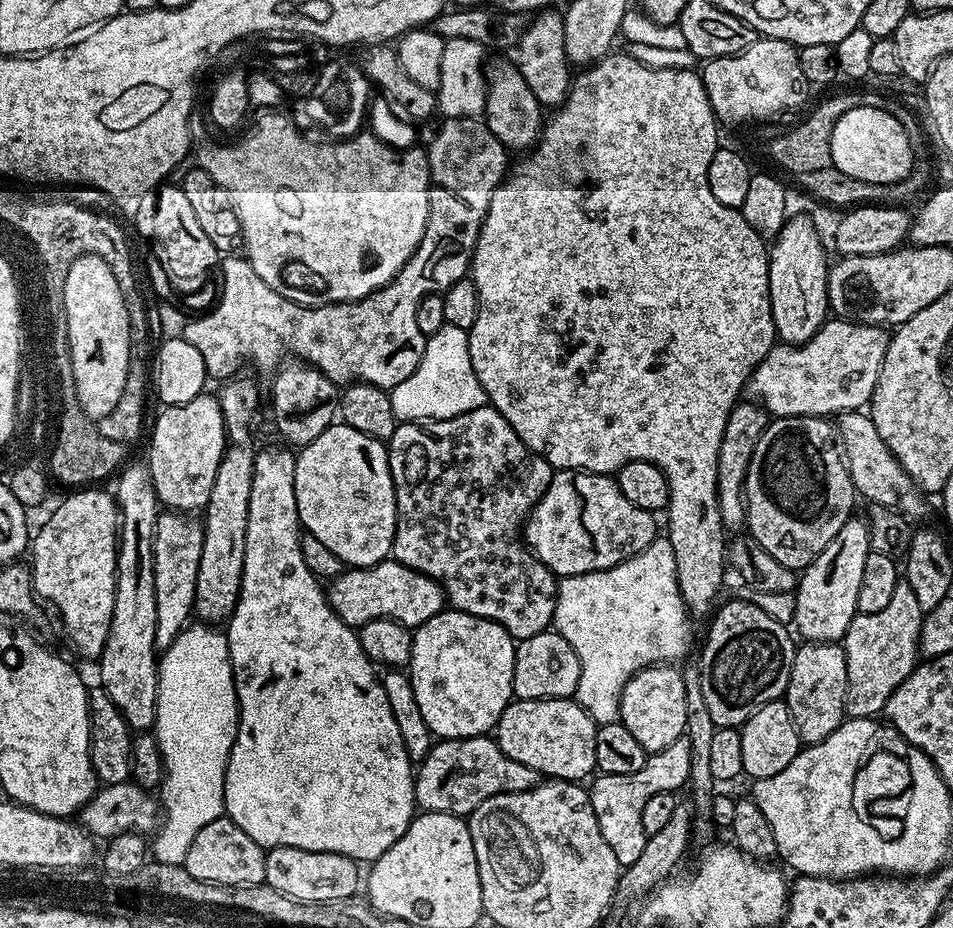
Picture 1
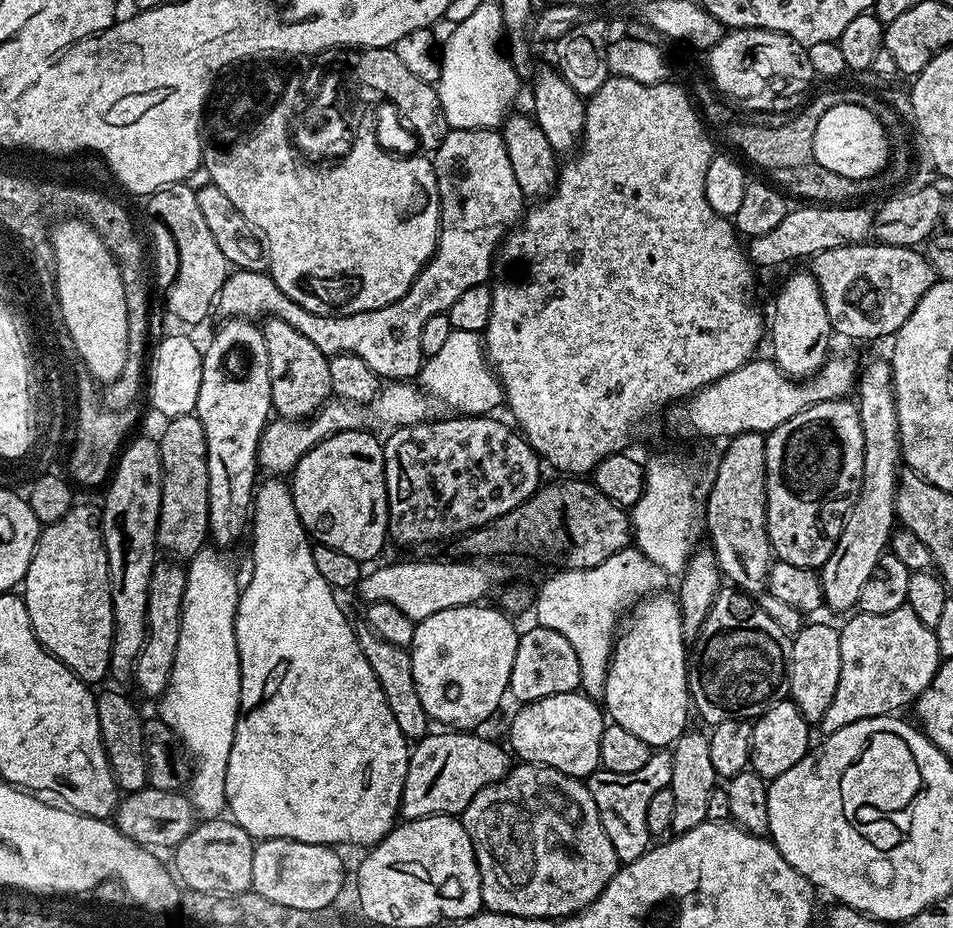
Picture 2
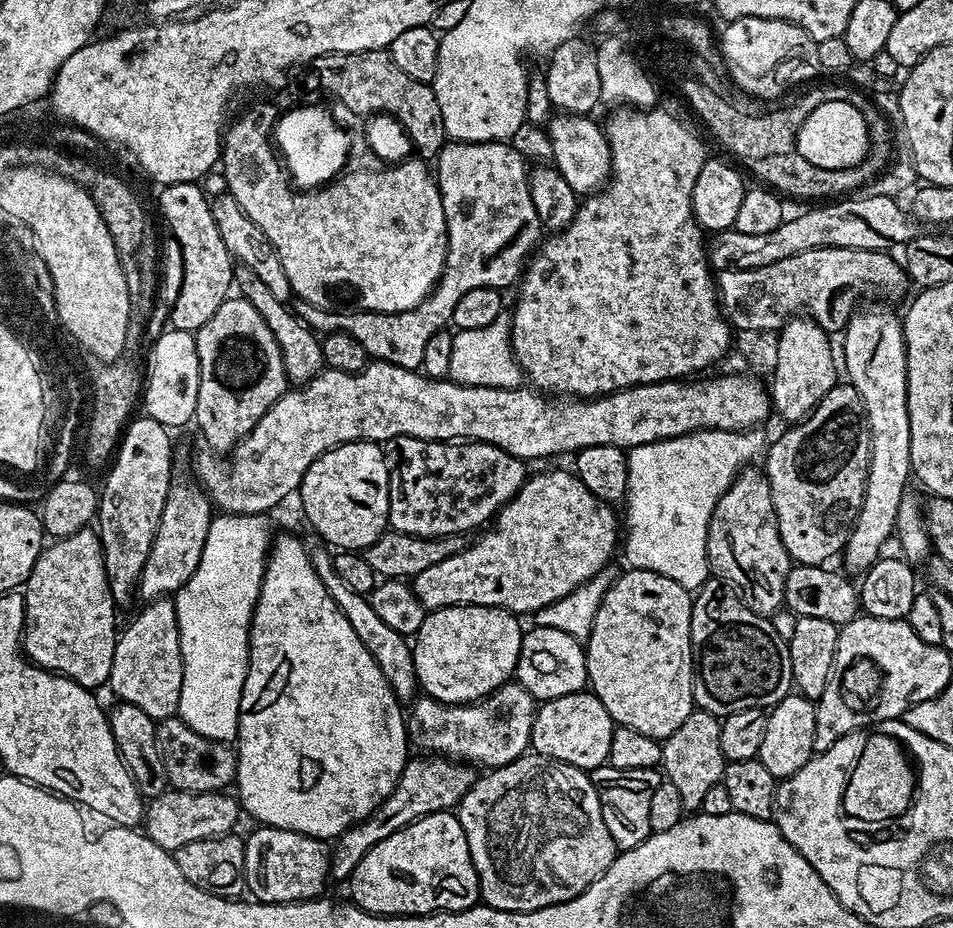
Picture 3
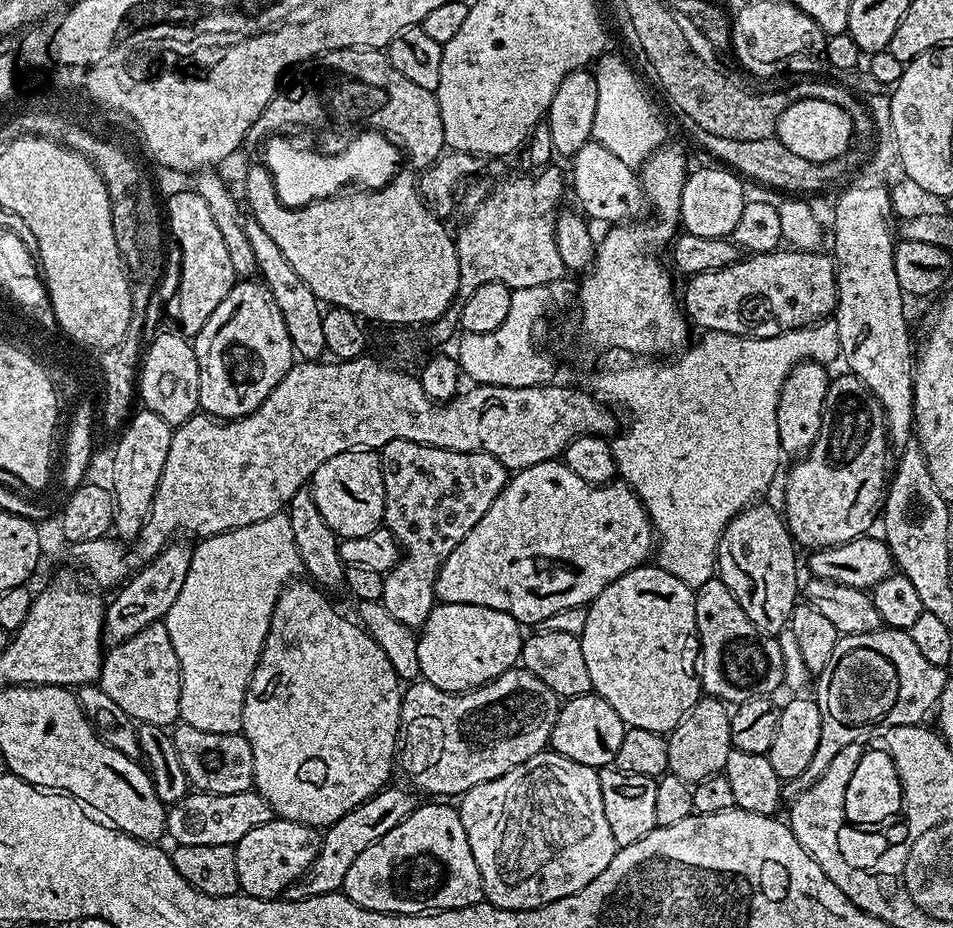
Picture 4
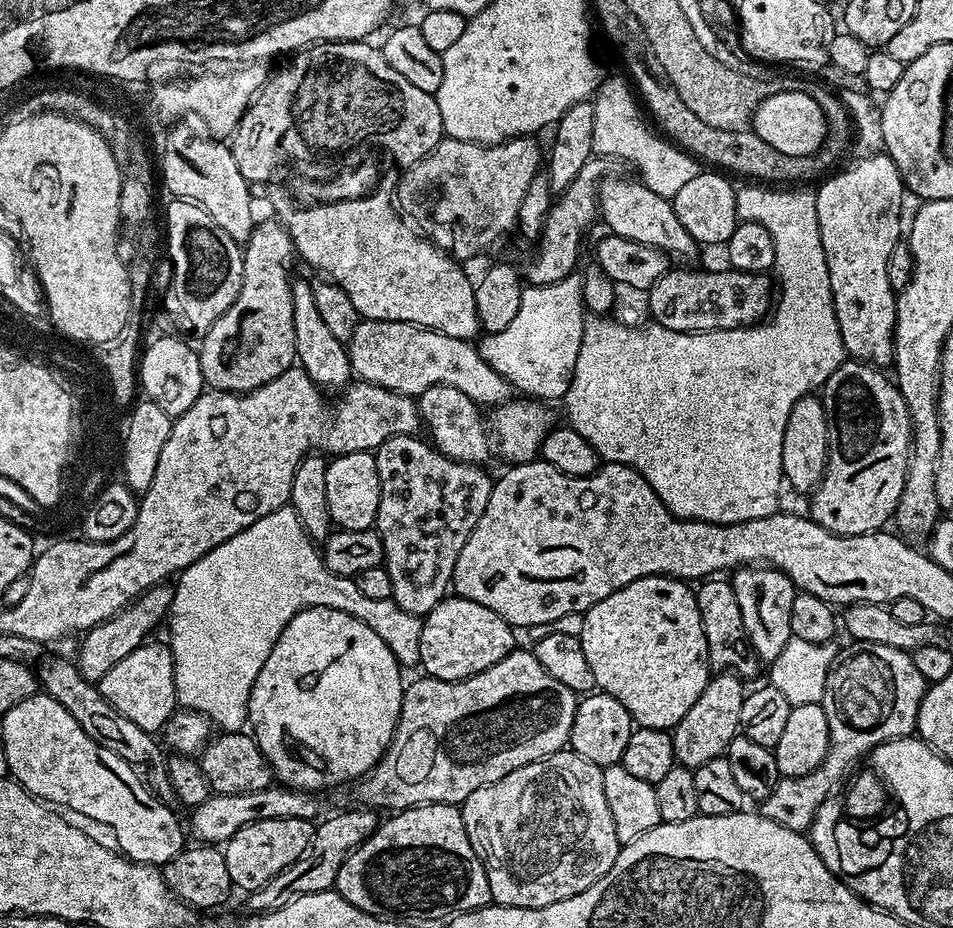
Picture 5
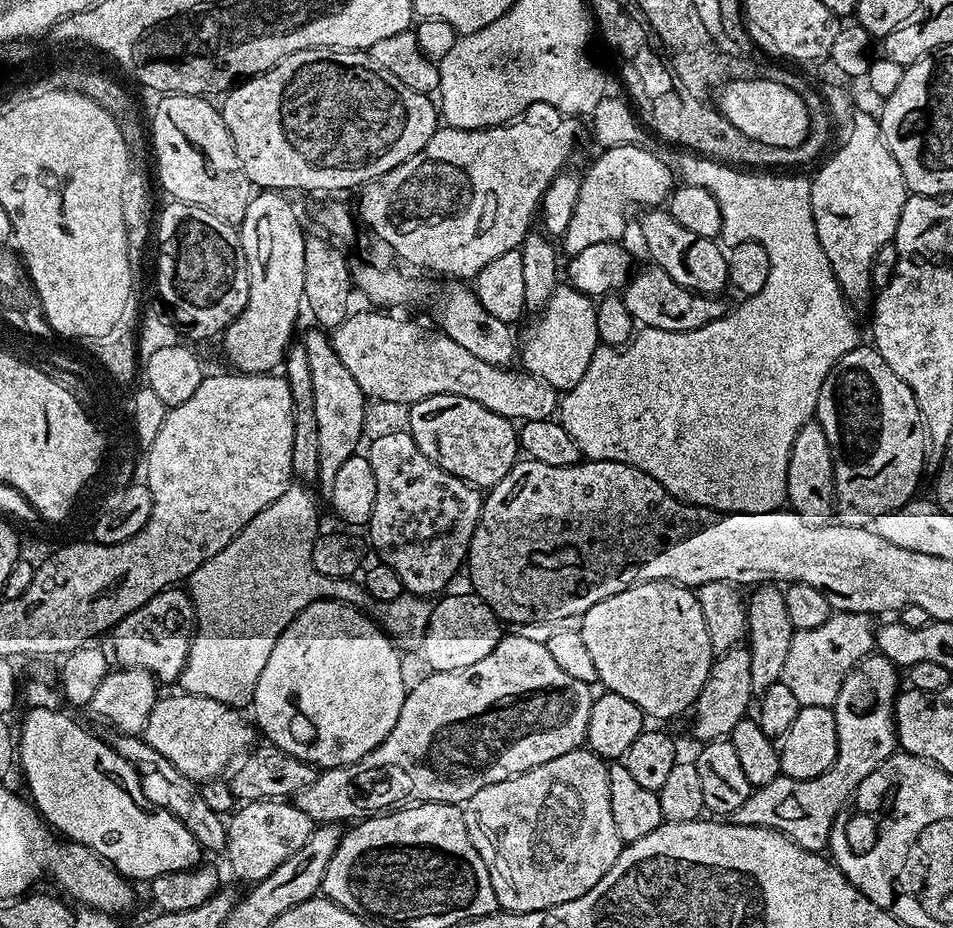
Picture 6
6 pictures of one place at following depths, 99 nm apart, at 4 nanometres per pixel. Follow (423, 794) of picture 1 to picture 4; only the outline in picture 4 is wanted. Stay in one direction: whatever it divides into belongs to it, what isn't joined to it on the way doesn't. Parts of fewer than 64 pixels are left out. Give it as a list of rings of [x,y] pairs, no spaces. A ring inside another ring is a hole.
[[[386,786],[380,792],[376,792],[366,802],[354,806],[350,814],[344,814],[342,818],[338,818],[338,822],[327,828],[314,862],[290,885],[286,893],[287,899],[305,900],[325,896],[331,892],[340,892],[343,889],[346,870],[350,870],[350,865],[358,858],[358,854],[362,854],[366,846],[378,842],[382,834],[390,834],[394,826],[401,824],[418,807],[418,800],[415,800],[417,797],[407,787],[404,787],[405,789],[392,787]]]

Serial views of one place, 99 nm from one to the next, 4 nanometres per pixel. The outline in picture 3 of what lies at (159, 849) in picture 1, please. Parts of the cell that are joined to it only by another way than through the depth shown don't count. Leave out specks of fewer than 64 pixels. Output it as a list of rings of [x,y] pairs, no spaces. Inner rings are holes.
[[[264,514],[213,515],[198,570],[174,596],[184,663],[178,715],[208,740],[236,739],[240,695],[248,673],[248,629],[274,539],[268,519]]]

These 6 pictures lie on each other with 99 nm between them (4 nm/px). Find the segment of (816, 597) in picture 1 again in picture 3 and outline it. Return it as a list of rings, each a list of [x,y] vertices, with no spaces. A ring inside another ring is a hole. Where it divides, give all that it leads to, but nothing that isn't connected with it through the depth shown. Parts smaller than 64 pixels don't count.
[[[891,307],[864,308],[861,312],[853,311],[849,315],[844,332],[844,356],[842,352],[842,368],[848,371],[847,383],[858,390],[864,403],[864,413],[868,415],[868,433],[870,434],[870,462],[866,490],[856,523],[842,553],[843,567],[849,573],[863,574],[875,560],[880,559],[885,551],[884,543],[894,536],[898,506],[902,503],[902,494],[909,491],[908,480],[913,479],[910,462],[910,410],[908,409],[908,371],[906,370],[906,346],[904,345],[904,326],[899,315],[891,312]]]

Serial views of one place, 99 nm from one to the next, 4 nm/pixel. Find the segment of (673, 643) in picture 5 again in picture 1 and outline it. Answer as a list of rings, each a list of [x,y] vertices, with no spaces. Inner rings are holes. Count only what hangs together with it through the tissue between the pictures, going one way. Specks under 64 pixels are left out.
[[[661,662],[635,672],[620,695],[619,723],[634,734],[645,752],[661,752],[686,732],[686,686],[681,669]]]

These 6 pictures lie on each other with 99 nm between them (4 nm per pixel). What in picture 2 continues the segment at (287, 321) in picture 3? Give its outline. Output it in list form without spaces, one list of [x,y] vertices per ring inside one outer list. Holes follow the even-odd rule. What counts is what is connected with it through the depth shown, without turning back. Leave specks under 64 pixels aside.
[[[268,318],[262,331],[269,355],[270,394],[272,410],[282,420],[306,420],[323,408],[333,395],[330,380],[329,357],[325,356],[306,334],[294,330],[290,322]]]

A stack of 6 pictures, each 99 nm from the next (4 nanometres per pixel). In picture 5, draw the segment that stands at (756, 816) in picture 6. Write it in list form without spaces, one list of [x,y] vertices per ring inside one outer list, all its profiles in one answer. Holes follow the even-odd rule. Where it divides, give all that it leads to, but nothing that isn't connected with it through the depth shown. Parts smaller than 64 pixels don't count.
[[[852,642],[849,645],[849,648],[844,648],[837,654],[833,664],[831,661],[822,681],[824,686],[822,703],[826,722],[830,726],[830,742],[826,758],[822,758],[820,765],[810,774],[780,779],[772,793],[762,801],[763,815],[795,832],[807,833],[811,829],[818,806],[822,806],[824,799],[837,791],[836,783],[840,779],[843,781],[849,775],[848,767],[859,756],[866,755],[871,748],[876,748],[879,744],[887,745],[902,736],[911,736],[916,732],[916,719],[920,709],[920,699],[924,697],[926,691],[926,681],[922,678],[922,674],[918,674],[911,655],[894,646],[859,642]]]

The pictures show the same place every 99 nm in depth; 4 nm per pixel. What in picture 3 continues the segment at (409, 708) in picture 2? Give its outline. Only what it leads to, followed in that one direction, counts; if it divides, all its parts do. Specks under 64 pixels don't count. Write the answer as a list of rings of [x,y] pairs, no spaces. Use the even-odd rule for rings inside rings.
[[[313,547],[308,554],[310,562],[314,566],[314,574],[318,574],[322,586],[326,586],[330,598],[334,598],[337,610],[346,618],[346,622],[350,622],[354,634],[358,634],[362,646],[366,646],[366,650],[370,650],[370,658],[374,658],[374,662],[378,662],[378,670],[382,670],[396,699],[400,701],[401,705],[411,705],[418,696],[418,681],[409,637],[398,634],[398,630],[394,630],[391,626],[386,626],[386,622],[382,622],[382,618],[378,618],[378,614],[374,614],[367,596],[354,594],[354,590],[350,590],[346,586],[346,582],[342,582],[342,578],[338,578],[338,570],[334,570],[332,561],[333,553],[327,547],[319,547],[316,549]]]

